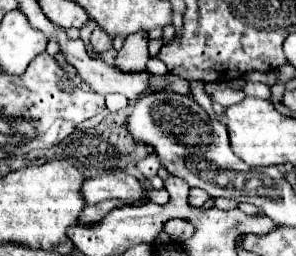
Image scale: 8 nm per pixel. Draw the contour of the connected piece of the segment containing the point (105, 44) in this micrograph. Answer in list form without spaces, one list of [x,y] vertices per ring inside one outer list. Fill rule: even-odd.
[[[96,26],[94,32],[92,32],[92,38],[90,38],[90,44],[92,44],[94,50],[100,54],[100,52],[112,48],[112,40],[114,40],[112,36],[108,36],[100,26]]]

